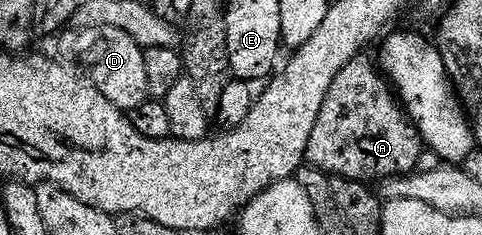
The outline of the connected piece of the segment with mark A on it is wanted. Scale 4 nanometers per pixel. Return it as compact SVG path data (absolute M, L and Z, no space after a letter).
M364 53L349 61L349 65L337 73L329 93L325 93L325 105L321 105L317 125L313 125L313 137L309 137L306 162L329 177L375 185L385 179L412 174L419 166L425 144L419 130L403 110L390 82L381 74L376 60L369 56Z

